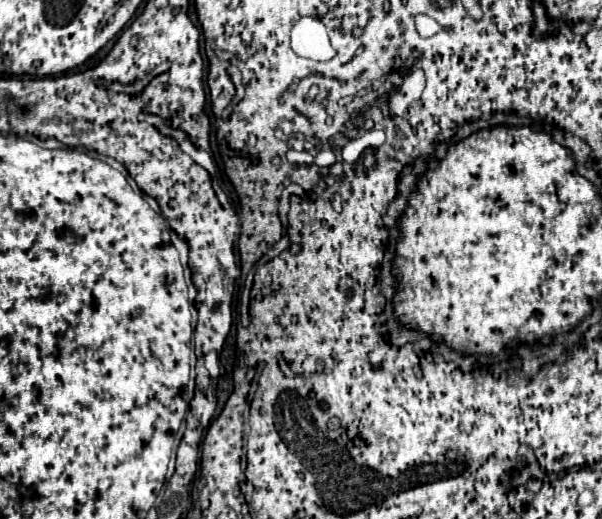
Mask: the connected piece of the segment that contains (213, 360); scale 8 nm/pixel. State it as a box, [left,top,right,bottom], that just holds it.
[204,352,220,380]

